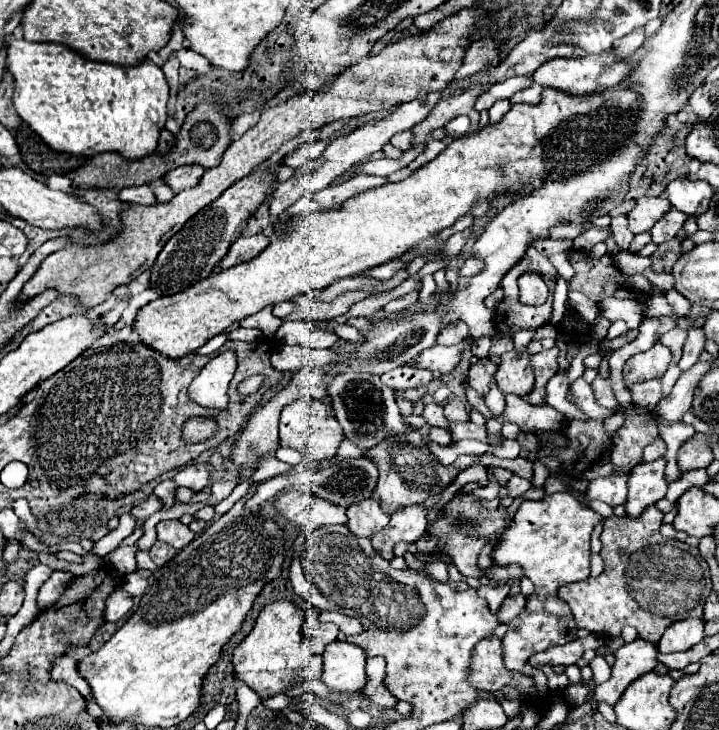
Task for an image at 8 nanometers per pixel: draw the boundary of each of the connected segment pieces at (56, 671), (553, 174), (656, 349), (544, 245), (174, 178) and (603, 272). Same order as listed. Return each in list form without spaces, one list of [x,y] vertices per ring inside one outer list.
[[[58,656],[52,662],[52,670],[50,670],[52,680],[56,682],[66,682],[70,686],[74,686],[84,698],[92,698],[90,694],[90,686],[84,682],[84,678],[76,672],[76,660],[70,656]]]
[[[626,86],[598,90],[598,94],[592,94],[590,98],[574,98],[574,94],[562,94],[562,90],[542,88],[540,104],[514,104],[500,122],[454,138],[432,162],[418,168],[406,180],[364,190],[342,202],[338,210],[330,208],[302,218],[290,218],[286,226],[274,224],[266,228],[264,234],[270,234],[270,244],[256,258],[228,270],[212,272],[202,282],[196,282],[178,294],[162,296],[146,304],[136,316],[134,330],[140,334],[144,344],[166,354],[168,358],[180,358],[196,352],[212,336],[226,332],[234,322],[248,318],[266,306],[294,300],[298,294],[324,290],[340,278],[364,274],[374,266],[402,256],[418,242],[428,240],[428,236],[436,236],[444,228],[456,224],[462,216],[470,214],[472,206],[480,198],[494,200],[498,196],[520,196],[518,192],[546,182],[546,178],[570,178],[582,170],[590,170],[594,162],[614,156],[626,138],[634,134],[634,126],[642,112],[640,104],[642,98],[638,98],[638,92]]]
[[[656,342],[652,348],[648,348],[646,352],[634,354],[624,364],[624,380],[626,384],[634,384],[634,382],[664,376],[670,360],[672,360],[672,352],[664,344]]]
[[[558,239],[558,240],[535,240],[533,241],[532,245],[544,255],[552,255],[559,252],[564,252],[566,250],[572,249],[573,241],[570,239]]]
[[[194,164],[194,166],[178,166],[178,168],[174,168],[172,172],[166,172],[162,180],[164,180],[174,192],[180,192],[180,190],[184,190],[184,188],[196,186],[202,174],[204,174],[204,168],[198,166],[198,164]]]
[[[574,252],[570,262],[576,270],[576,274],[570,280],[570,288],[586,294],[594,302],[600,302],[602,298],[612,296],[614,290],[620,286],[614,282],[614,278],[618,276],[618,270],[610,256],[590,258],[584,252]]]

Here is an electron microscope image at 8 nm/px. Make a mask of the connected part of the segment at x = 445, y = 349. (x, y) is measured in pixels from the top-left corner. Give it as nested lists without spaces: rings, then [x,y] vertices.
[[[462,344],[458,346],[432,346],[422,350],[414,362],[410,362],[412,368],[424,368],[424,370],[440,370],[442,374],[452,372],[454,366],[460,360],[460,352],[464,350]]]

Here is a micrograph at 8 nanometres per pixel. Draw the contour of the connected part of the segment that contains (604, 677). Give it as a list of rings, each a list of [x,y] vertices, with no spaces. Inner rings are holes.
[[[596,656],[596,658],[590,662],[590,668],[592,668],[593,672],[592,680],[597,685],[606,682],[611,676],[611,667],[608,666],[608,662],[606,662],[602,656]]]

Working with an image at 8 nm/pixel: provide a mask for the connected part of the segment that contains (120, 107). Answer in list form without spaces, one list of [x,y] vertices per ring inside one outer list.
[[[14,34],[2,38],[8,72],[14,78],[14,106],[20,118],[56,152],[94,156],[100,152],[120,152],[126,158],[142,158],[156,150],[160,130],[168,118],[168,82],[160,66],[144,58],[136,66],[116,66],[88,60],[72,48],[56,42],[28,42]]]

